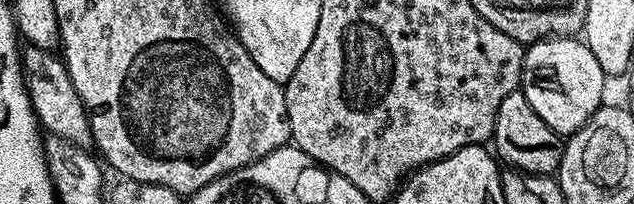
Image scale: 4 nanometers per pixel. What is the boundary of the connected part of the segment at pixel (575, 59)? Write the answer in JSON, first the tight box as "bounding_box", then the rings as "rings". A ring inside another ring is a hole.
{"bounding_box":[520,36,608,137],"rings":[[[552,36],[549,40],[538,40],[529,45],[522,53],[522,83],[520,91],[528,98],[528,106],[544,118],[544,122],[558,133],[559,137],[569,137],[570,133],[580,130],[592,118],[592,114],[603,107],[602,87],[608,83],[605,70],[596,62],[596,54],[581,39],[569,36]]]}

